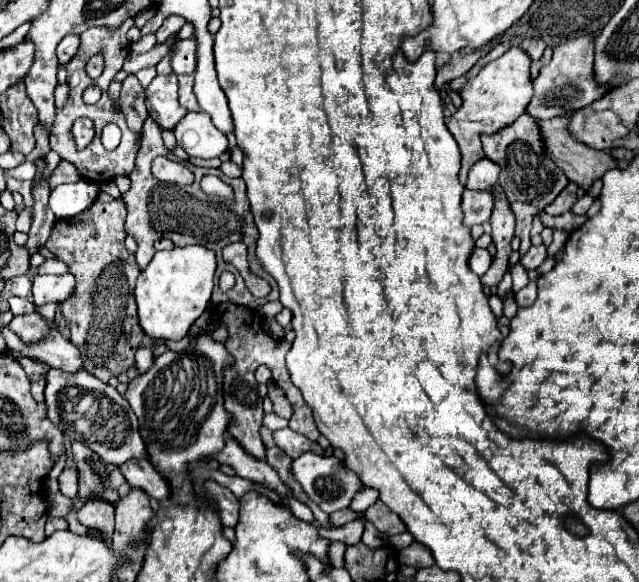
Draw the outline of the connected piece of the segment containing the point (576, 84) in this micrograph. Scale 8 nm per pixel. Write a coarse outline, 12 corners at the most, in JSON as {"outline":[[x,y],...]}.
{"outline":[[594,36],[570,38],[532,80],[526,112],[550,120],[596,102]]}

